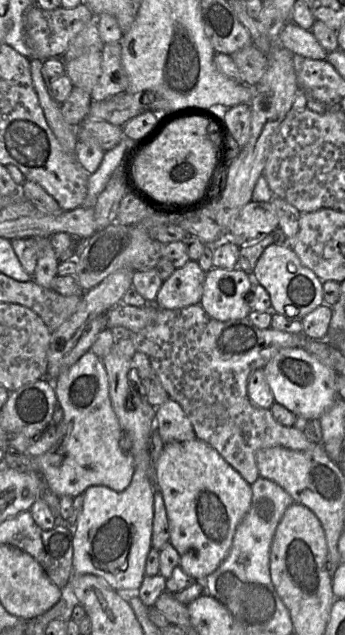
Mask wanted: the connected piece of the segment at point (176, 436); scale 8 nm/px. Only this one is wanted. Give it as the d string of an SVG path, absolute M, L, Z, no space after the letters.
M169 398L155 408L155 429L164 444L196 438L191 422L178 402Z

